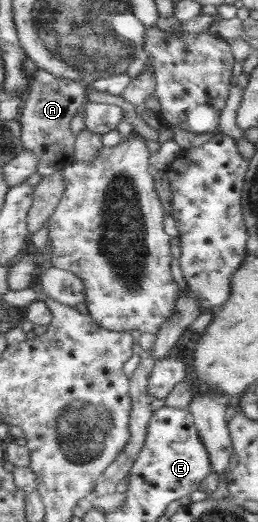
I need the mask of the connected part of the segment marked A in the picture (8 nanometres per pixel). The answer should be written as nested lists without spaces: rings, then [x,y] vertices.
[[[38,69],[33,75],[31,90],[18,120],[23,125],[23,141],[26,149],[39,159],[38,172],[43,179],[64,170],[77,161],[75,157],[78,136],[71,131],[71,123],[87,99],[86,85],[73,79],[65,79],[47,70]]]

